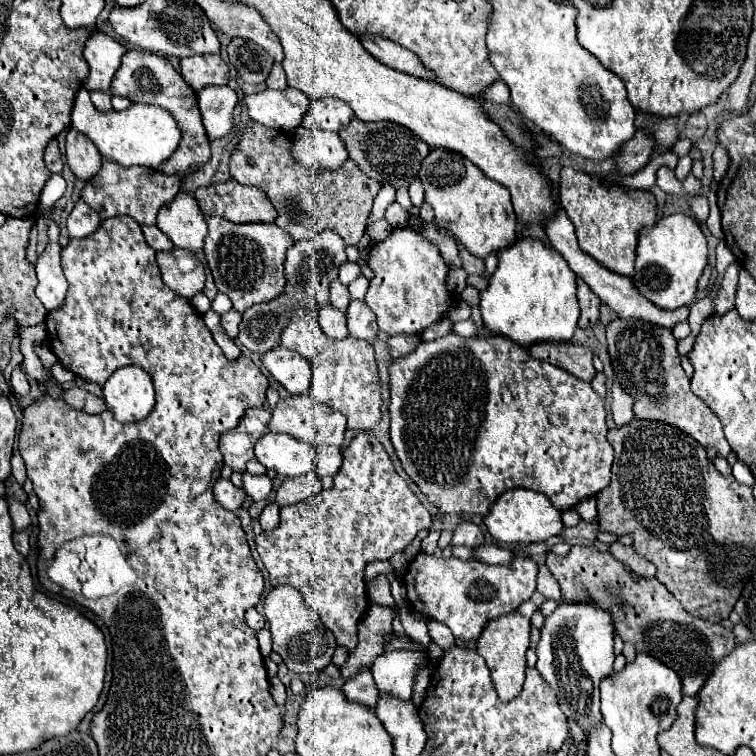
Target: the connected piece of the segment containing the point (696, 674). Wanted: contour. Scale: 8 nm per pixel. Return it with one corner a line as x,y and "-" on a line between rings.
574,545
568,555
548,553
546,567
560,583
562,599
596,599
596,603
602,603
602,607
612,611
616,633
622,637
622,641
634,643
638,651
644,651
672,667
682,679
684,695
696,697
716,659
728,655
728,651
736,647
732,631
718,623
708,623
688,615
684,607
676,603
676,597
668,595
666,587
658,579
634,575
608,553

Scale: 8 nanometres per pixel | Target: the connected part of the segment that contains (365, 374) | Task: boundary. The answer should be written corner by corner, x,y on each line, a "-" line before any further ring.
312,303
310,309
298,309
291,313
291,320
281,334
280,345
310,361
314,377
308,395
318,403
344,413
348,429
366,431
380,421
380,381
374,363
374,349
368,341
350,335
344,339
324,335
318,323
318,307

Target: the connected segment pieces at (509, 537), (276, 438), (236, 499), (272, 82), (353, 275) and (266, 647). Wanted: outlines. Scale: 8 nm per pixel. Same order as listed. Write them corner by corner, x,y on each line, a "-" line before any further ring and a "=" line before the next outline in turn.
508,489
504,491
494,505
490,507
488,515
484,517
484,525
488,533
498,541
498,543
538,543
546,541
554,535
558,535
564,529
562,523
562,513
556,511
546,495
540,495
530,489
=
266,433
254,443
256,459
280,475
296,477
316,471
316,451
300,439
284,433
=
218,479
218,481
214,483
214,499
216,499
224,509
236,511
236,509
240,509
240,505
242,505
244,493
242,493
242,489
234,487
232,481
228,481
228,479
=
274,63
268,79
266,79
266,85
270,89
286,89
286,75
284,75
284,69
282,69
282,63
=
346,261
342,267
340,267
340,275
338,275
338,281
344,283
344,285
350,285
354,279
358,279
362,275
360,271
360,265
358,263
352,263
352,261
=
263,628
257,632
259,648
264,658
269,657
272,652
272,638
269,629

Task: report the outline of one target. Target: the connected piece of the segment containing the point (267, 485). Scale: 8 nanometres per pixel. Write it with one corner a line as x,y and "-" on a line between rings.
244,473
244,475
242,475
242,481
244,481
244,487
246,487
248,495
250,495
254,501
266,499
268,493
272,491
272,481
270,481
270,477
266,477
266,475
250,475
250,473

